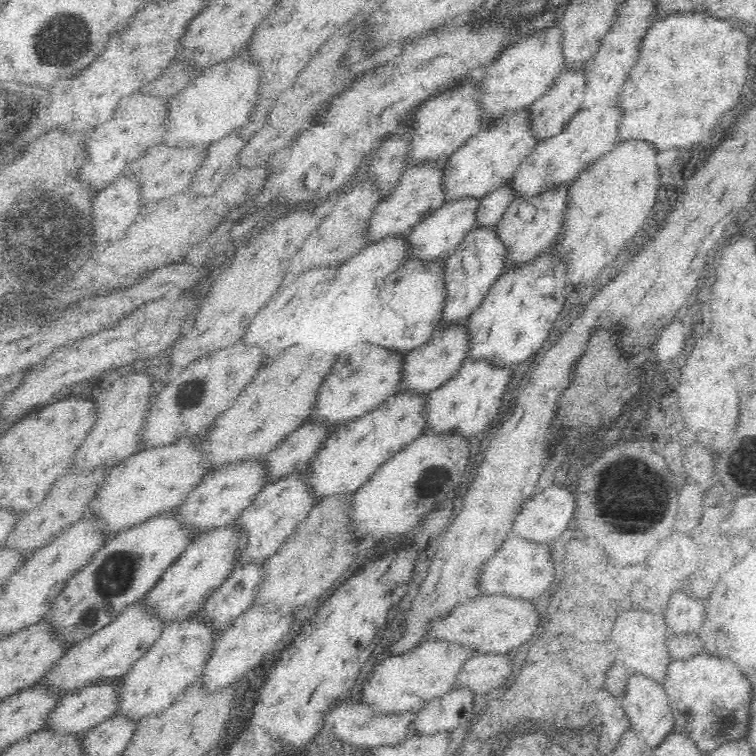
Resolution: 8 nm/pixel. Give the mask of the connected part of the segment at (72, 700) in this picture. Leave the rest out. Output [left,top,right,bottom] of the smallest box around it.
[42,679,118,738]

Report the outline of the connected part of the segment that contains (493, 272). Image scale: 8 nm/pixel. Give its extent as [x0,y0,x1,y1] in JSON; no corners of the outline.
[438,228,505,329]

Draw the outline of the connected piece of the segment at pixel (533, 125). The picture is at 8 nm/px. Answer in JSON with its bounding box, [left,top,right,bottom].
[526,70,587,142]

